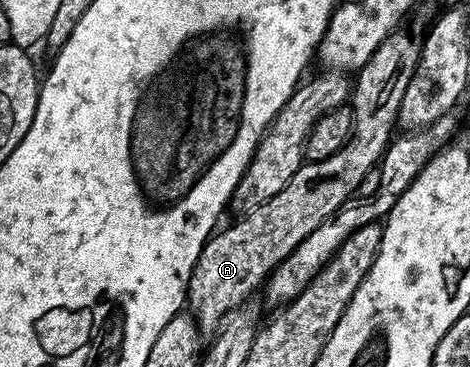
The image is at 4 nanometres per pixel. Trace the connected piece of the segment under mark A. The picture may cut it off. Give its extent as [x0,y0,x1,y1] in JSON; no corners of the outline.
[188,28,423,336]

